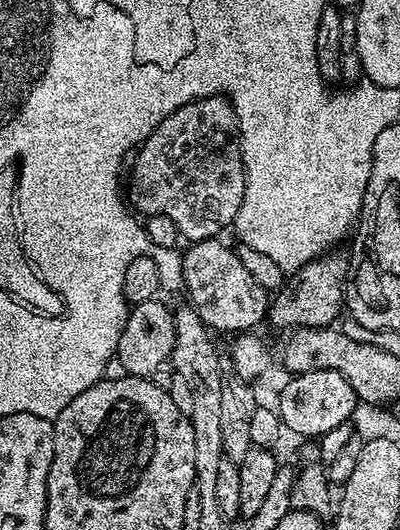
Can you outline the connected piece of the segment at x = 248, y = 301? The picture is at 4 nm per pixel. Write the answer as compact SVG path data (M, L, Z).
M222 239L195 241L189 248L182 253L184 293L190 296L189 304L200 315L203 326L211 331L219 329L222 333L230 333L229 335L257 330L257 325L267 320L272 301L266 289L252 279L251 272L241 263L237 252L233 248L229 249Z

